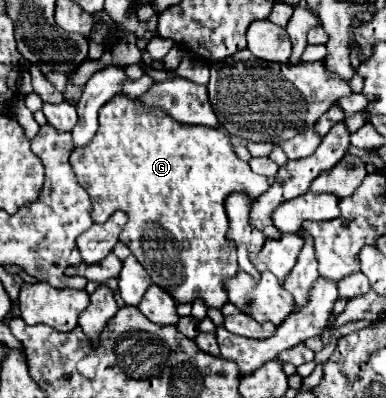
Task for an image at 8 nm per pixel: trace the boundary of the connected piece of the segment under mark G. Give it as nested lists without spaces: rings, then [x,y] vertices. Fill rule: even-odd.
[[[120,92],[120,96],[114,96],[112,100],[108,100],[108,104],[104,104],[104,108],[100,108],[100,128],[98,128],[96,136],[84,148],[72,150],[70,164],[76,172],[80,186],[84,186],[84,190],[90,194],[90,200],[94,206],[94,210],[92,210],[94,222],[100,222],[100,224],[106,222],[114,210],[124,210],[128,214],[128,222],[124,226],[124,232],[120,234],[120,240],[132,250],[136,260],[146,268],[146,272],[150,274],[154,284],[158,284],[160,288],[170,292],[176,302],[194,302],[196,298],[202,298],[210,308],[222,308],[228,302],[228,296],[224,290],[224,280],[238,272],[238,262],[236,262],[236,244],[232,244],[232,240],[226,238],[228,218],[226,218],[226,210],[224,210],[224,198],[230,192],[238,192],[238,190],[254,194],[254,198],[256,198],[268,190],[268,180],[266,180],[266,176],[254,174],[250,170],[248,162],[244,162],[236,156],[234,146],[228,138],[228,132],[224,132],[224,128],[200,128],[200,126],[192,126],[192,124],[176,124],[176,120],[172,120],[166,112],[160,112],[160,108],[144,108],[140,98],[128,98],[126,94]]]

